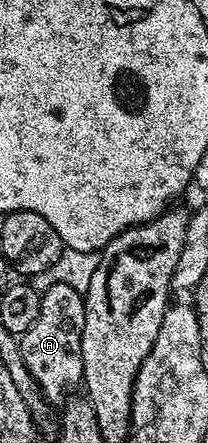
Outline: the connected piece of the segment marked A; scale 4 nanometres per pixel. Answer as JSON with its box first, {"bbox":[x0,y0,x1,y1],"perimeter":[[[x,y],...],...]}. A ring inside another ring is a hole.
{"bbox":[19,284,85,404],"perimeter":[[[53,284],[40,293],[39,299],[41,312],[37,312],[33,328],[19,338],[19,351],[44,398],[48,403],[59,404],[68,397],[67,389],[78,387],[83,380],[81,332],[85,328],[85,304],[83,295],[69,284]]]}

